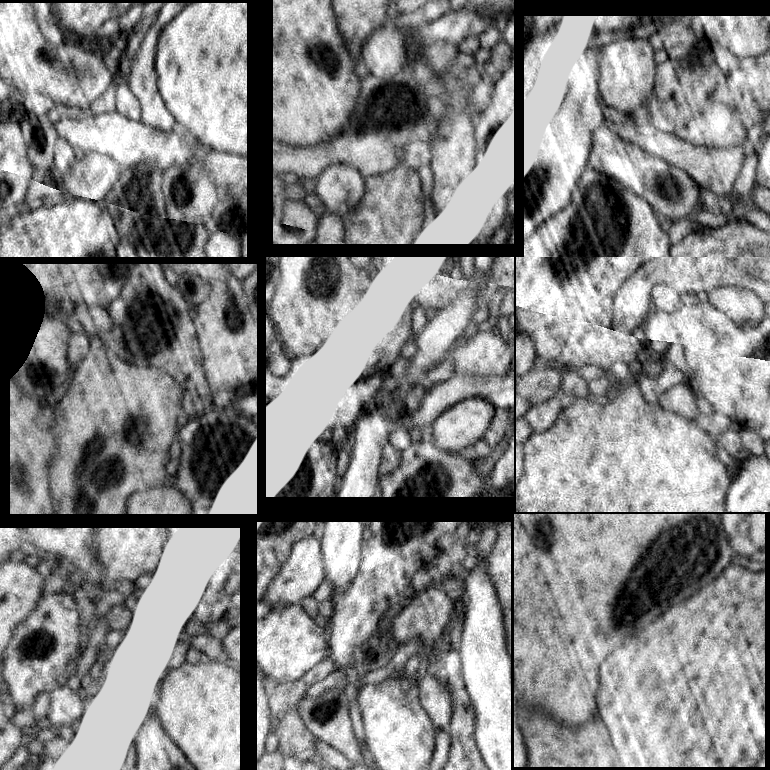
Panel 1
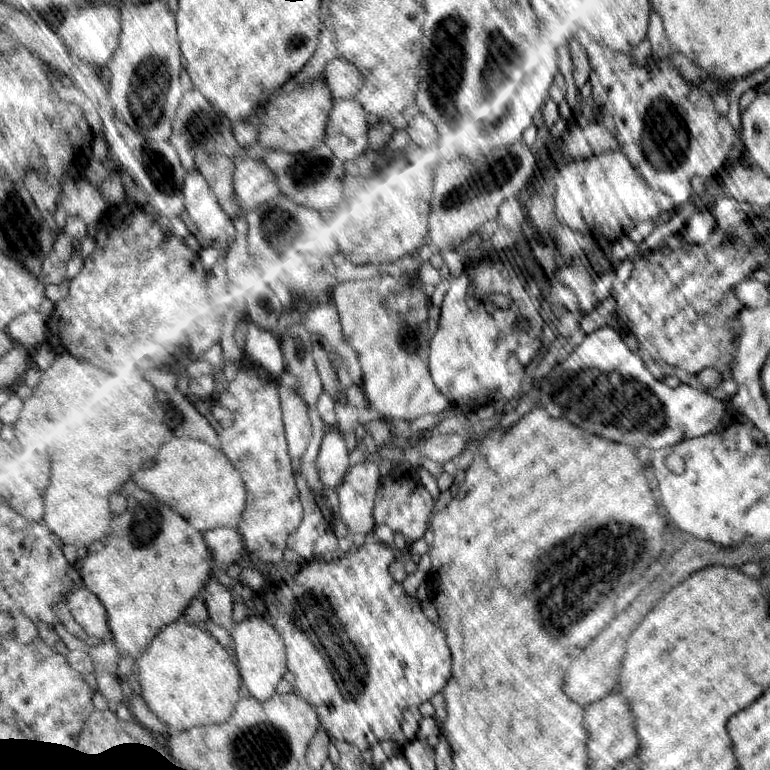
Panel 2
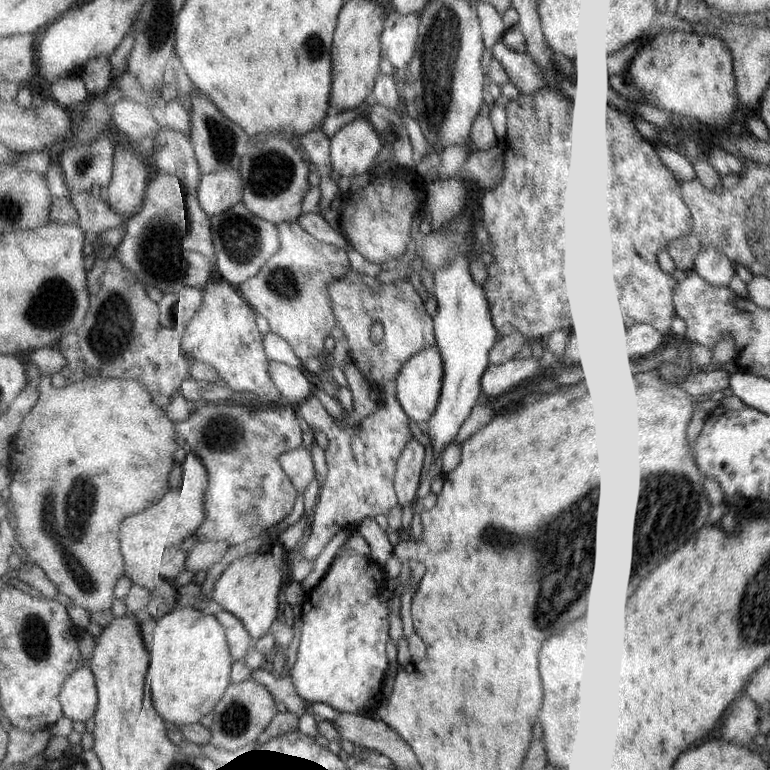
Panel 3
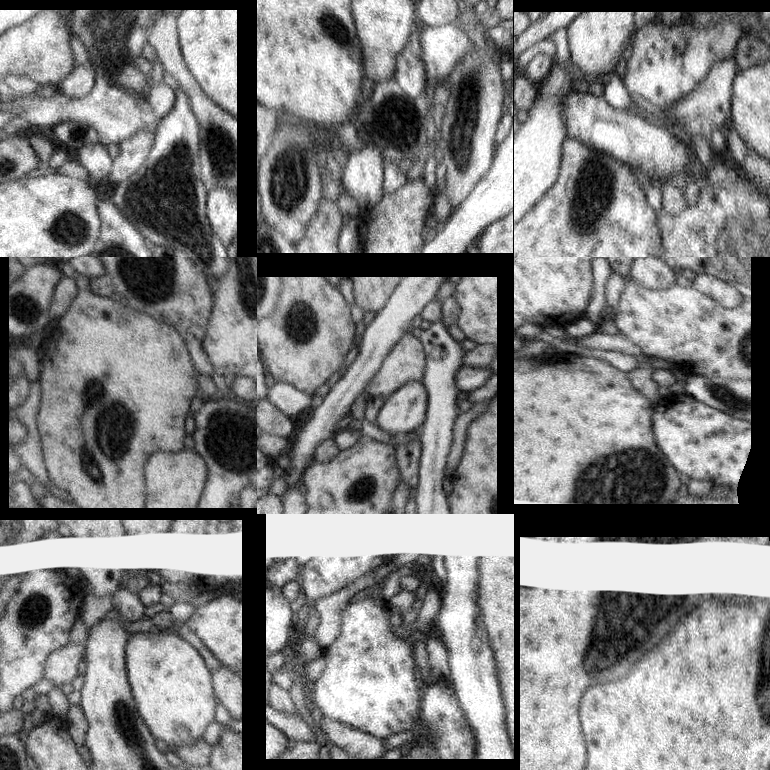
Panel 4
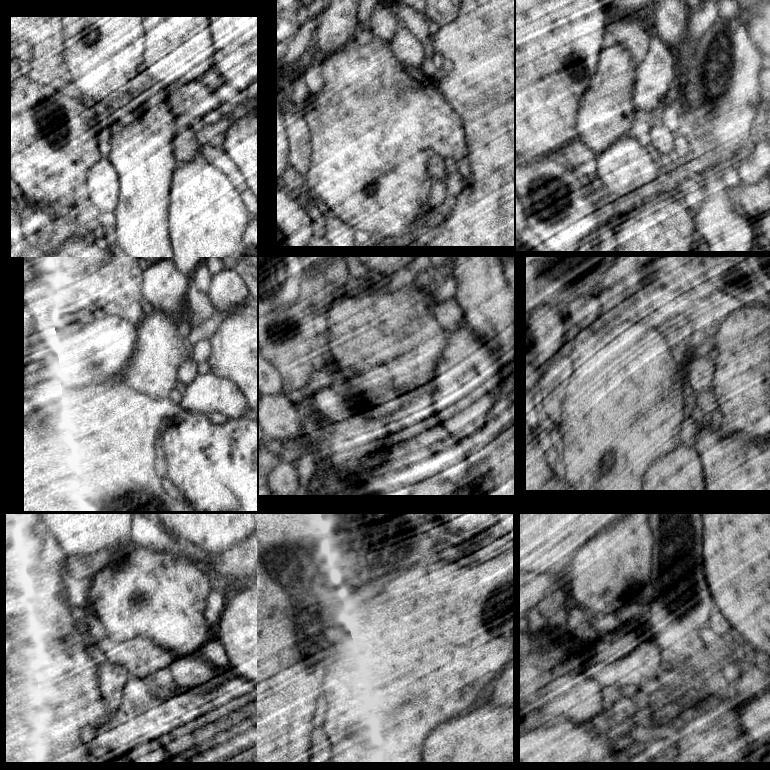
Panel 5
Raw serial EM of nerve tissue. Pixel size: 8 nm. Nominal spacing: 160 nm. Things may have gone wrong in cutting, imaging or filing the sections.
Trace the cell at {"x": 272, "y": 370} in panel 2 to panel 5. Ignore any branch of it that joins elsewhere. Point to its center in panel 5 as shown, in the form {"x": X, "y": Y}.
{"x": 268, "y": 380}

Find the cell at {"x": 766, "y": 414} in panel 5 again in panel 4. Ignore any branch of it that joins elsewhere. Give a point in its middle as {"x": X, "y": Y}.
{"x": 166, "y": 200}

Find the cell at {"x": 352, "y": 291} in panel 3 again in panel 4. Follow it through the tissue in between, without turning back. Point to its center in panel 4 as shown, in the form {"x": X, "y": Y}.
{"x": 408, "y": 362}

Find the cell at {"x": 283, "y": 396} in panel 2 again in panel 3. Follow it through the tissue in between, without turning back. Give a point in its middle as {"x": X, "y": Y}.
{"x": 294, "y": 386}

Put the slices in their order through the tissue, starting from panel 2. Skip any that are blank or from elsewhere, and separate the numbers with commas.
2, 5, 3, 4, 1

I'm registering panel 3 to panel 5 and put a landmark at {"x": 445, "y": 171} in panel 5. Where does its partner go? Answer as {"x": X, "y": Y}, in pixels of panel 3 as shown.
{"x": 398, "y": 660}

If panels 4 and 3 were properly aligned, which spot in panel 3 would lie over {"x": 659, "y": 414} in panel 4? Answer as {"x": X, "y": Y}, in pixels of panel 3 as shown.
{"x": 712, "y": 427}

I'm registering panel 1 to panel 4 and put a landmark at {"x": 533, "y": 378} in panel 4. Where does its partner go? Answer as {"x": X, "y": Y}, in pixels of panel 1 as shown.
{"x": 608, "y": 434}

